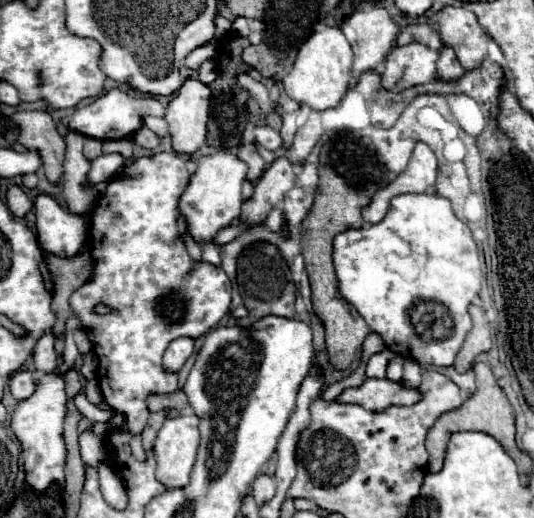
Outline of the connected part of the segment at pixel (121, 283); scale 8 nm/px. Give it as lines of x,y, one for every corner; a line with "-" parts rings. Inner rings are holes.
160,152
152,158
132,160
132,166
124,170
122,178
112,180
106,192
98,198
98,204
90,216
90,252
94,260
94,278
86,282
78,292
70,296
70,306
78,314
84,332
92,342
92,352
98,356
98,384
106,402
126,416
126,428
134,434
130,442
136,460
144,462
146,452
142,448
142,428
148,418
146,396
150,392
166,394
178,390
178,376
164,372
162,354
176,338
198,338
218,324
218,320
230,310
230,280
220,266
208,262
196,262
184,242
180,240
176,220
180,216
178,200
188,186
188,170
184,158
178,154
-
94,304
110,304
116,312
98,316

